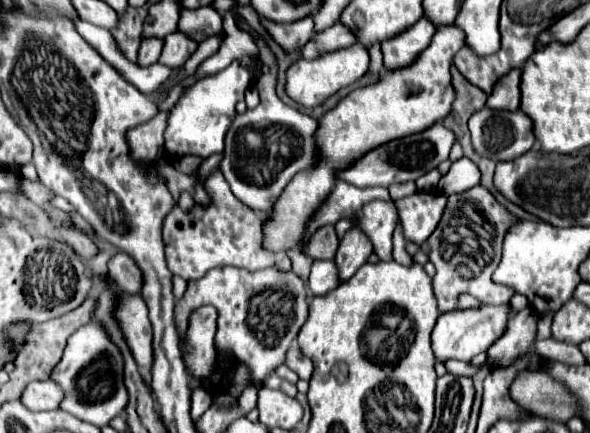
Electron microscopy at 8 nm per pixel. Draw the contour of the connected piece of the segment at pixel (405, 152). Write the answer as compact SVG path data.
M435 122L433 126L429 126L427 130L423 130L419 134L411 134L407 138L387 142L387 144L367 152L357 164L353 164L345 172L341 172L339 178L347 180L355 186L389 186L393 182L417 180L419 176L437 168L439 162L449 158L453 142L455 142L455 134L449 128L445 128L441 122Z

